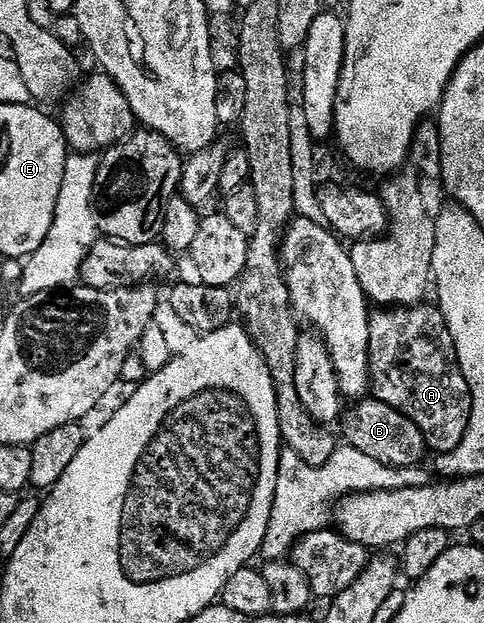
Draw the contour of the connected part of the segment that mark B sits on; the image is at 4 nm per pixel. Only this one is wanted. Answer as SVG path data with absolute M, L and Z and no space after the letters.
M373 396L364 397L352 406L355 407L346 411L341 422L347 437L344 438L346 445L389 466L418 466L423 462L423 454L428 453L427 441L421 436L421 428L417 428L409 416L397 412L397 408L389 408L389 404L379 402Z

